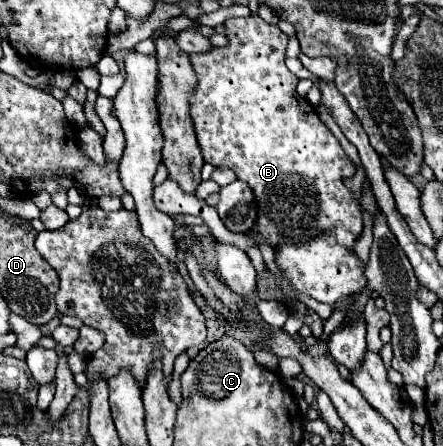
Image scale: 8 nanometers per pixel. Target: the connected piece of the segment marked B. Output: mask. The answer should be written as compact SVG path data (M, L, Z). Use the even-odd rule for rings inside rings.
M261 16L249 18L227 18L225 20L225 36L229 40L227 46L211 50L203 54L189 54L191 66L197 74L197 86L191 94L191 118L195 124L195 134L203 152L205 162L221 168L231 168L239 180L247 182L253 190L257 204L257 220L251 228L251 234L233 233L229 231L220 219L216 208L205 204L193 194L181 192L175 182L165 180L161 186L155 186L155 204L159 210L175 216L175 214L190 214L200 216L209 226L211 234L221 244L237 246L247 252L249 248L261 250L259 238L263 238L271 248L279 248L287 244L287 236L293 236L297 244L309 242L315 236L335 236L337 244L353 250L355 242L363 232L363 208L351 190L343 184L341 178L353 176L355 166L343 152L337 138L331 130L319 120L315 106L301 98L295 92L299 78L289 72L285 66L285 48L287 36L279 30L279 26L267 24Z

